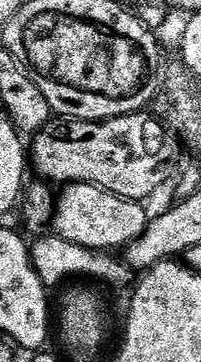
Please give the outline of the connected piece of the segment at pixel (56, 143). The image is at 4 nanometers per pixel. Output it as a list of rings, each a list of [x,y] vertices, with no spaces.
[[[149,113],[124,115],[96,123],[86,119],[54,118],[32,136],[31,167],[50,184],[90,183],[124,199],[149,201],[164,185],[183,152],[176,135]]]

